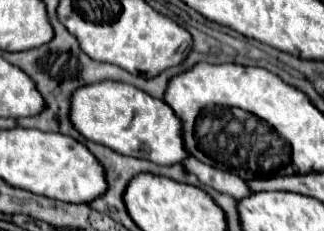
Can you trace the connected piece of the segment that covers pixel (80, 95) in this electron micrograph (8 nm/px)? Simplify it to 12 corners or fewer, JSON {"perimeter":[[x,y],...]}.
{"perimeter":[[127,83],[79,87],[69,121],[121,155],[187,157],[171,107]]}

